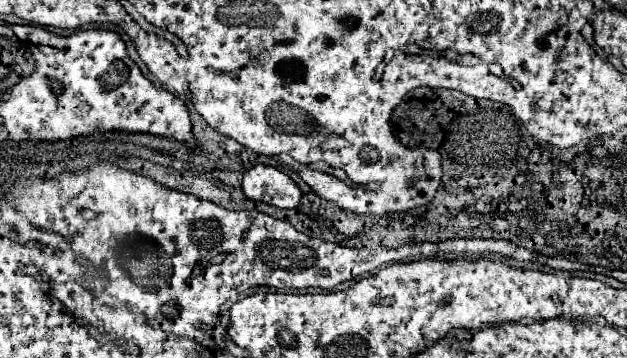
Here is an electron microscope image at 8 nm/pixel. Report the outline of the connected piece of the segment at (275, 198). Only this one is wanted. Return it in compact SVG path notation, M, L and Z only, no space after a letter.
M255 165L243 175L243 193L249 199L269 203L279 209L293 209L301 201L295 181L271 165Z

